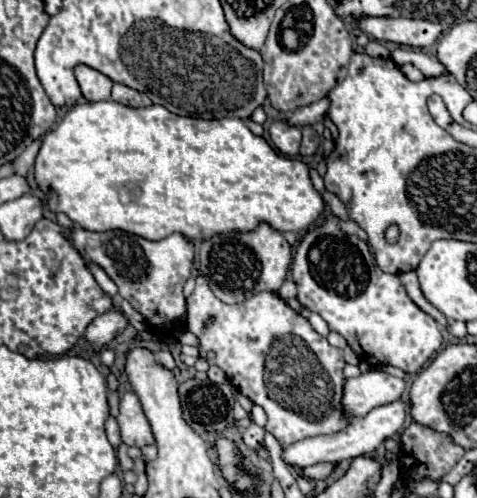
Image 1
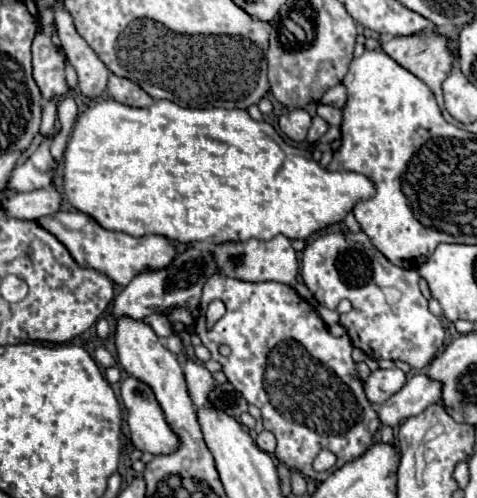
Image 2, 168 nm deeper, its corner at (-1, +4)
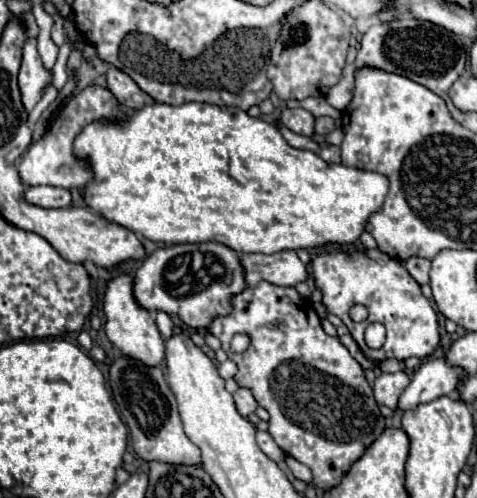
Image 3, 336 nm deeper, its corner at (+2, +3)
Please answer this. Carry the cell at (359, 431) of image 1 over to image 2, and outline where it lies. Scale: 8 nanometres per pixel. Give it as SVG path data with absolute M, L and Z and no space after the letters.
M415 374L407 380L407 384L393 394L385 404L379 406L379 418L381 424L397 426L403 420L417 416L431 404L437 404L441 400L441 384L437 380L431 380L427 374Z

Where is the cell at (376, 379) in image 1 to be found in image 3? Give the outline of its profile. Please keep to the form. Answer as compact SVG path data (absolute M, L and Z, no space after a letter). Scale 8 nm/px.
M404 371L382 373L380 377L376 377L376 381L372 383L372 391L374 391L378 405L396 409L396 401L400 397L400 393L406 389L408 381L410 381L410 377Z

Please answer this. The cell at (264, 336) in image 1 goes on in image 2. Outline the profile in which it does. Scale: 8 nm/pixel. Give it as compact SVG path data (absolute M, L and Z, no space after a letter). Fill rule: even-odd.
M215 274L203 288L195 330L213 360L221 362L235 390L261 410L265 430L277 438L275 456L289 468L323 482L343 464L357 460L373 444L373 434L381 424L357 376L349 336L335 338L329 334L315 308L291 286L279 282L247 284ZM211 300L221 300L227 312L213 328L207 328L205 312ZM221 344L231 348L229 356L221 356ZM323 448L337 456L337 464L329 472L319 474L311 464Z

